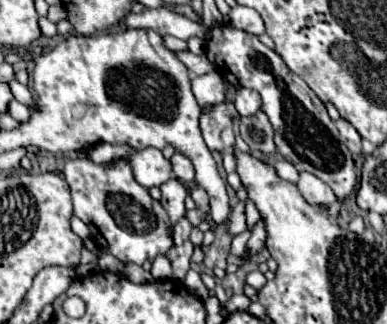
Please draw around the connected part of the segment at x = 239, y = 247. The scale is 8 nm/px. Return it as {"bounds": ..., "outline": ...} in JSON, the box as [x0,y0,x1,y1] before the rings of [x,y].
{"bounds":[230,230,250,256],"outline":[[[250,230],[238,234],[232,238],[232,246],[230,246],[230,254],[236,254],[236,256],[242,256],[246,252],[246,242],[250,238]]]}

